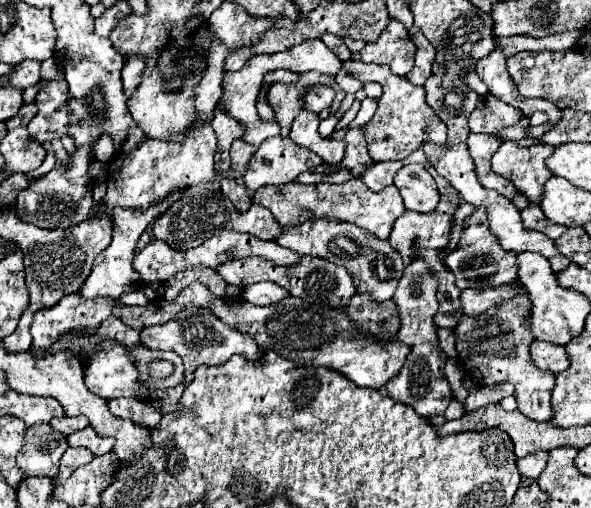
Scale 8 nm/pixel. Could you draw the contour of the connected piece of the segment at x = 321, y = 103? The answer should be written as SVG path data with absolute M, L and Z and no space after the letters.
M312 86L308 90L308 94L304 96L304 110L310 110L314 114L318 114L320 110L330 108L330 104L334 102L334 90L328 86Z

